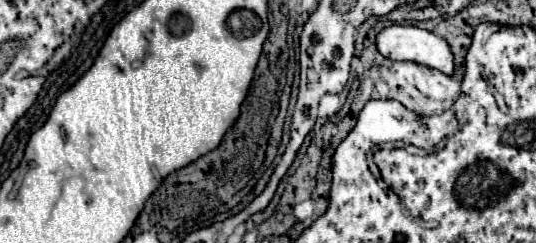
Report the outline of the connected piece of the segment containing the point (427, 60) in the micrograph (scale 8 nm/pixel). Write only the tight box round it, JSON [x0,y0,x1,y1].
[375,25,453,75]

